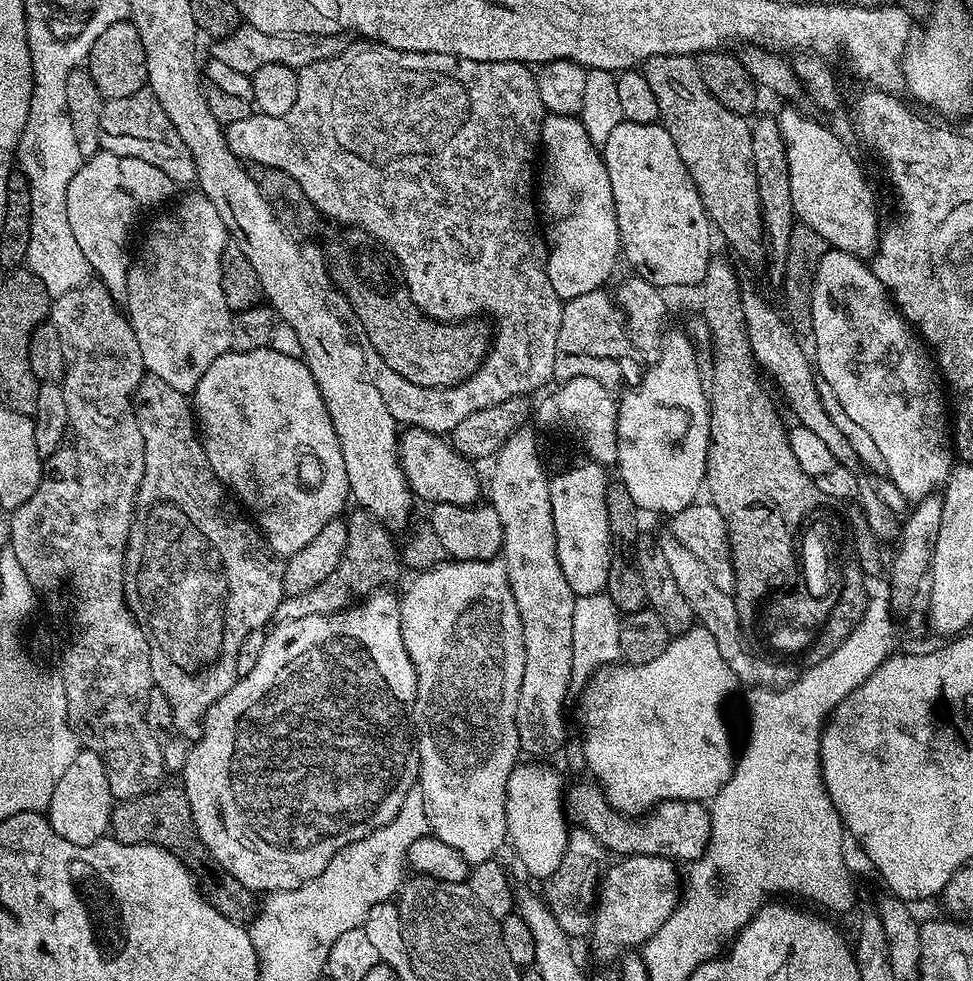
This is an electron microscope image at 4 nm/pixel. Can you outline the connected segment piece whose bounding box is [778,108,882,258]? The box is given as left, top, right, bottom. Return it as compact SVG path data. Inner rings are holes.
M784 108L778 112L782 138L786 146L786 162L790 170L790 198L794 202L794 210L799 223L810 226L810 230L818 230L828 243L829 249L837 252L849 252L852 256L871 258L880 245L882 223L876 213L876 196L864 177L858 161L852 152L827 128L808 116L803 116L796 108Z

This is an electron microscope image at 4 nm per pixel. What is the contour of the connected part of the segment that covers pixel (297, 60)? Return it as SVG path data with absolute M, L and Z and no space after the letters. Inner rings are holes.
M241 26L228 36L219 37L215 41L216 52L214 59L226 62L239 72L253 73L257 68L267 64L286 64L289 68L301 69L314 62L325 61L326 58L336 57L347 48L348 40L345 35L302 34L300 36L267 36L257 28Z

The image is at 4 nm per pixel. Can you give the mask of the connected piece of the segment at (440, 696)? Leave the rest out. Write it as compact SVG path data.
M503 559L495 560L453 560L417 571L408 584L400 601L400 629L406 654L416 671L416 699L412 702L412 722L416 737L416 753L420 759L418 791L422 794L422 806L426 806L426 818L431 835L437 836L446 846L454 846L466 858L468 865L481 864L493 859L495 848L505 846L509 839L506 820L507 779L522 756L516 711L518 710L518 690L522 690L522 673L526 670L526 642L522 630L522 618L518 614L518 602L510 590Z

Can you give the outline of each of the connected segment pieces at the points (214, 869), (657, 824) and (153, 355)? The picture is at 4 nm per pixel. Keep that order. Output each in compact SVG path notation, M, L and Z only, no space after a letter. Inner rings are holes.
M161 786L154 792L147 792L138 798L119 801L112 810L110 832L123 844L153 844L162 846L174 854L196 877L204 900L222 914L222 918L230 918L230 922L241 926L251 925L258 911L257 893L242 886L242 882L234 879L206 850L202 838L198 838L198 830L194 826L194 818L190 810L190 802L186 798L183 787L168 788Z
M595 783L576 784L567 789L563 801L567 819L589 832L617 857L661 856L677 862L691 862L706 851L712 831L712 813L699 800L664 800L639 818L617 812Z
M193 190L189 196L182 196L171 205L173 208L169 212L159 213L161 216L149 226L140 244L140 253L137 256L135 253L129 263L126 317L138 338L138 350L142 350L145 369L174 386L174 390L192 394L202 374L210 370L214 358L229 351L234 313L226 306L226 294L222 294L222 254L230 243L226 226L218 210L214 210L214 202L210 202L203 192Z

